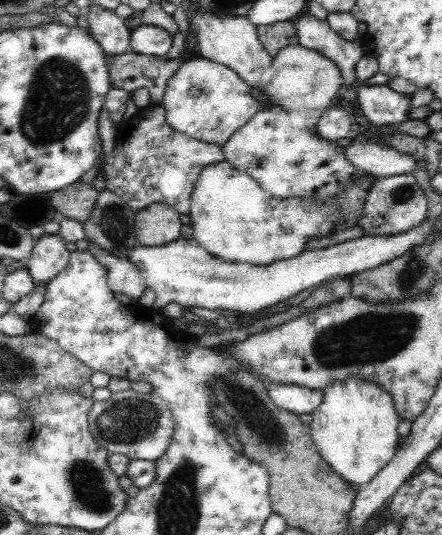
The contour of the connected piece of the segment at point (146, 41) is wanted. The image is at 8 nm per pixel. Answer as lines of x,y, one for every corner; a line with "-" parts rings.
140,25
131,31
130,51
164,57
173,46
173,36
157,25

